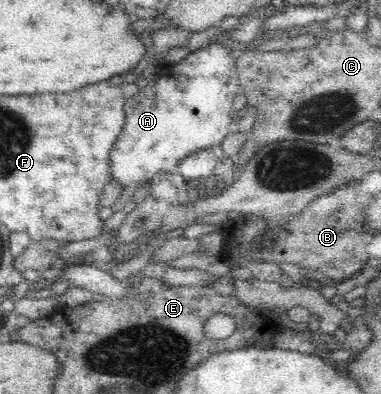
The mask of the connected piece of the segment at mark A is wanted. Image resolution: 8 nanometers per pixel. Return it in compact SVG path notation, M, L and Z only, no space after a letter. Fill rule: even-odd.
M211 43L201 46L199 49L187 53L185 58L182 58L181 61L175 63L175 65L168 65L166 69L166 74L163 72L159 73L159 78L155 79L154 82L147 84L145 87L141 88L139 93L134 97L129 97L125 99L125 125L121 129L122 133L119 133L119 137L115 139L113 147L111 148L111 176L112 179L115 179L121 185L133 185L139 183L144 185L147 181L155 182L156 175L159 173L172 174L176 172L179 163L185 158L188 157L192 152L200 151L199 149L211 149L214 145L220 145L223 142L225 137L228 137L231 133L229 126L231 125L232 118L230 114L232 112L234 98L236 95L241 92L241 87L239 83L236 59L231 56L231 49L229 47L224 47L223 44Z

